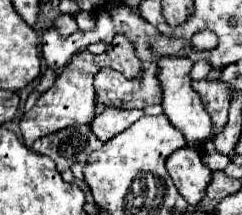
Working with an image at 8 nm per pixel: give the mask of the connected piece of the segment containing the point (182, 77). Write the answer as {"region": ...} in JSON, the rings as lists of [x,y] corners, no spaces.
{"region":[[[163,55],[157,59],[157,77],[163,89],[163,113],[167,119],[185,135],[187,143],[203,141],[211,135],[212,123],[210,115],[199,101],[199,95],[191,89],[191,71],[193,63],[187,57],[177,57],[177,55]]]}

